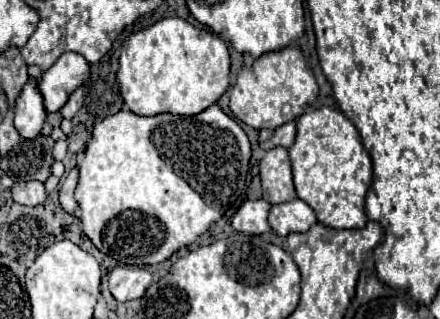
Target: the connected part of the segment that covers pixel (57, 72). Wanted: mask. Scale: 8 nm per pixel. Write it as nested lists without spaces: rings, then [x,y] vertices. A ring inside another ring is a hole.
[[[65,52],[39,80],[47,112],[57,112],[67,102],[71,92],[89,76],[89,62],[77,52]]]

